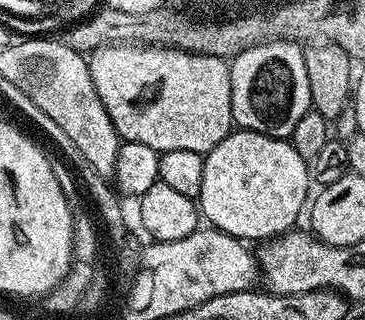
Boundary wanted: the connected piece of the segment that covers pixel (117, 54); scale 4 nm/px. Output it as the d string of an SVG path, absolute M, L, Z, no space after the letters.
M133 43L109 44L97 48L87 57L90 78L94 82L94 90L98 90L98 98L102 98L102 106L106 106L106 114L110 114L110 122L116 128L124 142L142 142L142 146L150 146L155 152L169 152L170 150L194 150L206 154L222 142L234 130L232 119L232 99L230 98L230 64L227 59L214 56L192 55L191 52L183 52L180 49L164 47L143 47Z

